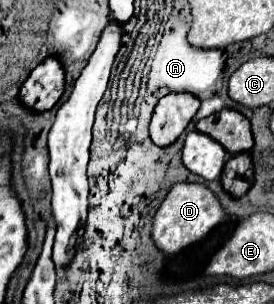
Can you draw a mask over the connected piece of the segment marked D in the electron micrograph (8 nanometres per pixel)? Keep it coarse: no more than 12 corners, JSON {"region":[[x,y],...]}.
{"region":[[177,183],[153,221],[165,253],[201,241],[225,219],[213,191]]}

